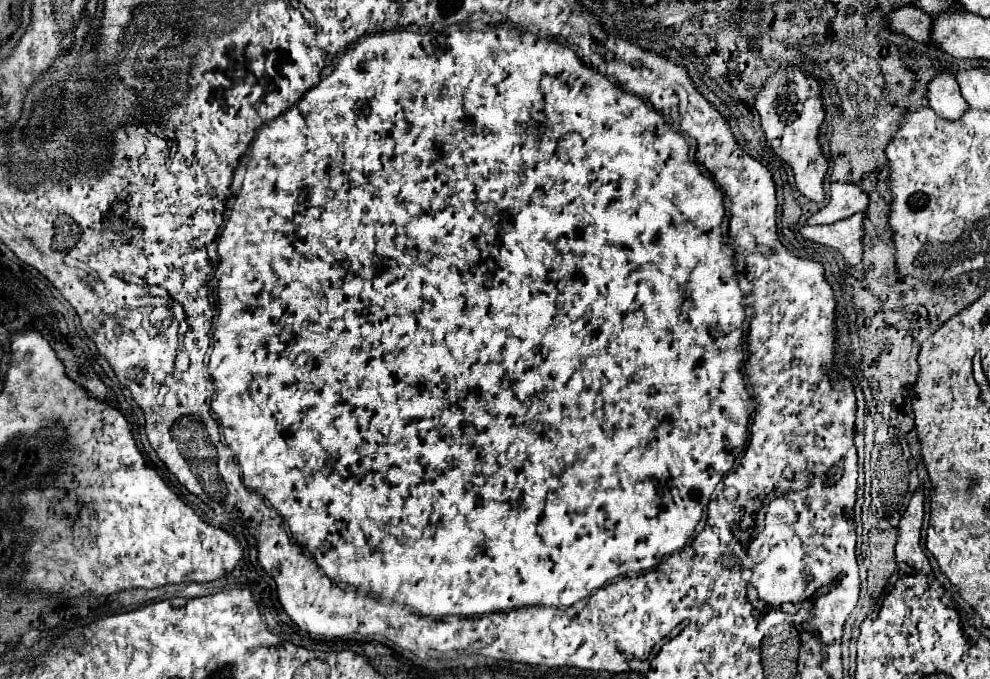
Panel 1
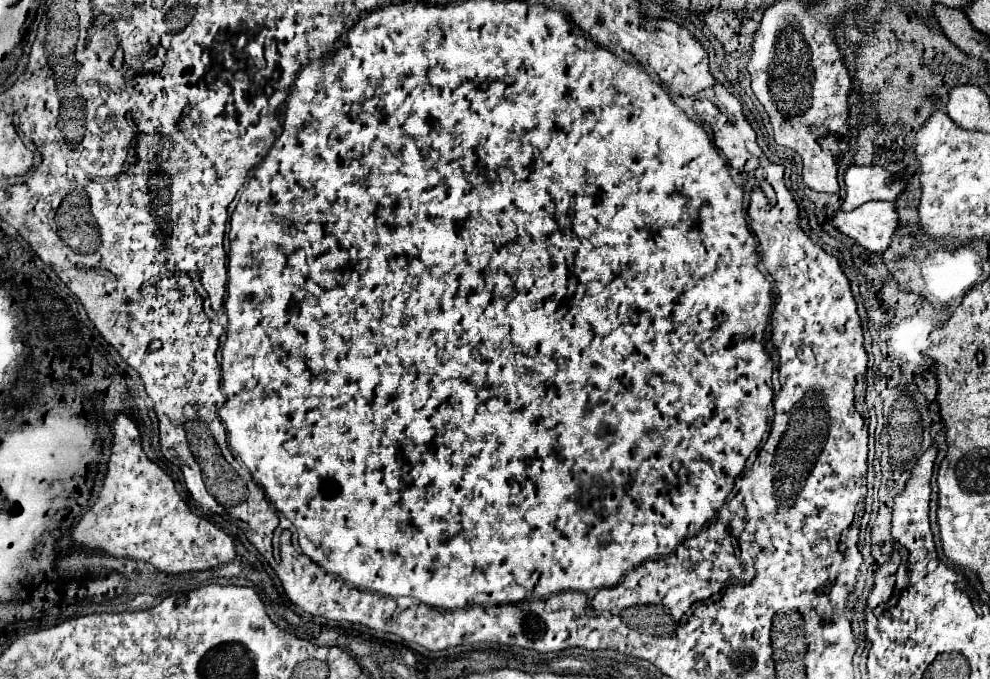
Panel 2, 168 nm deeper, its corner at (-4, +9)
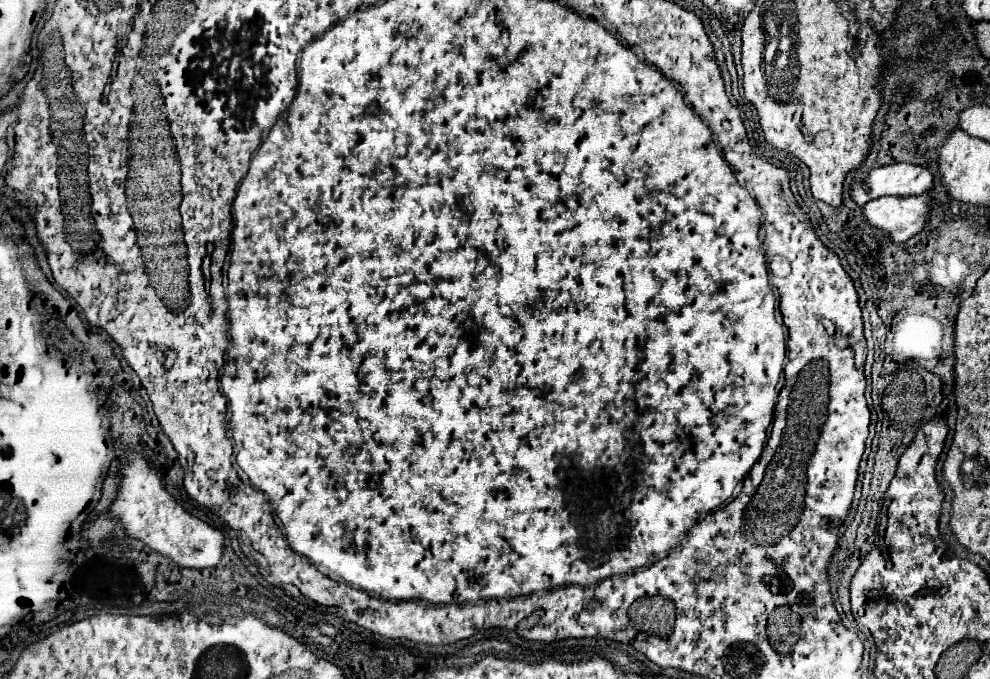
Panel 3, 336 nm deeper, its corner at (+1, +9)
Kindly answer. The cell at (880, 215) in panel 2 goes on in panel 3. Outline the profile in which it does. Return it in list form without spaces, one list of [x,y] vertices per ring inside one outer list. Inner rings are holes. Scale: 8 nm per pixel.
[[[928,195],[920,197],[880,197],[862,207],[864,219],[886,231],[894,243],[904,243],[914,237],[922,227],[928,215]]]

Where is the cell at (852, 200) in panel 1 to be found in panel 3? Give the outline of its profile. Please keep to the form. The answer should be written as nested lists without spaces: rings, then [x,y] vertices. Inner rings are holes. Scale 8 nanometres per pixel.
[[[894,163],[870,169],[868,175],[854,179],[850,187],[850,197],[860,207],[872,199],[894,195],[910,197],[922,195],[932,187],[932,175],[928,169],[912,163]]]

